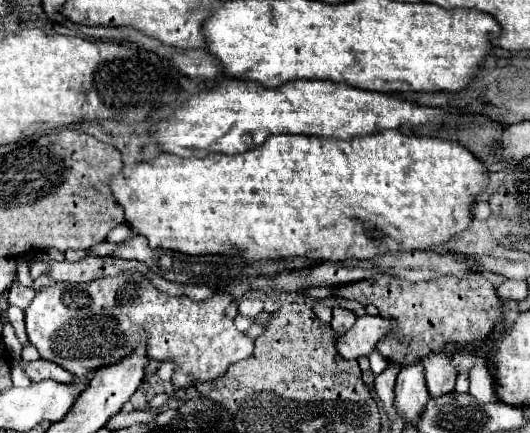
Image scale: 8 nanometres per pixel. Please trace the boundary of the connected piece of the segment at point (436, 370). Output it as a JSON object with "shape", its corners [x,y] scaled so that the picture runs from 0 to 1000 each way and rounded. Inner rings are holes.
{"shape":[[[811,815],[804,829],[796,829],[796,838],[804,857],[804,889],[815,917],[857,903],[864,857],[853,838],[853,824],[842,815]]]}

